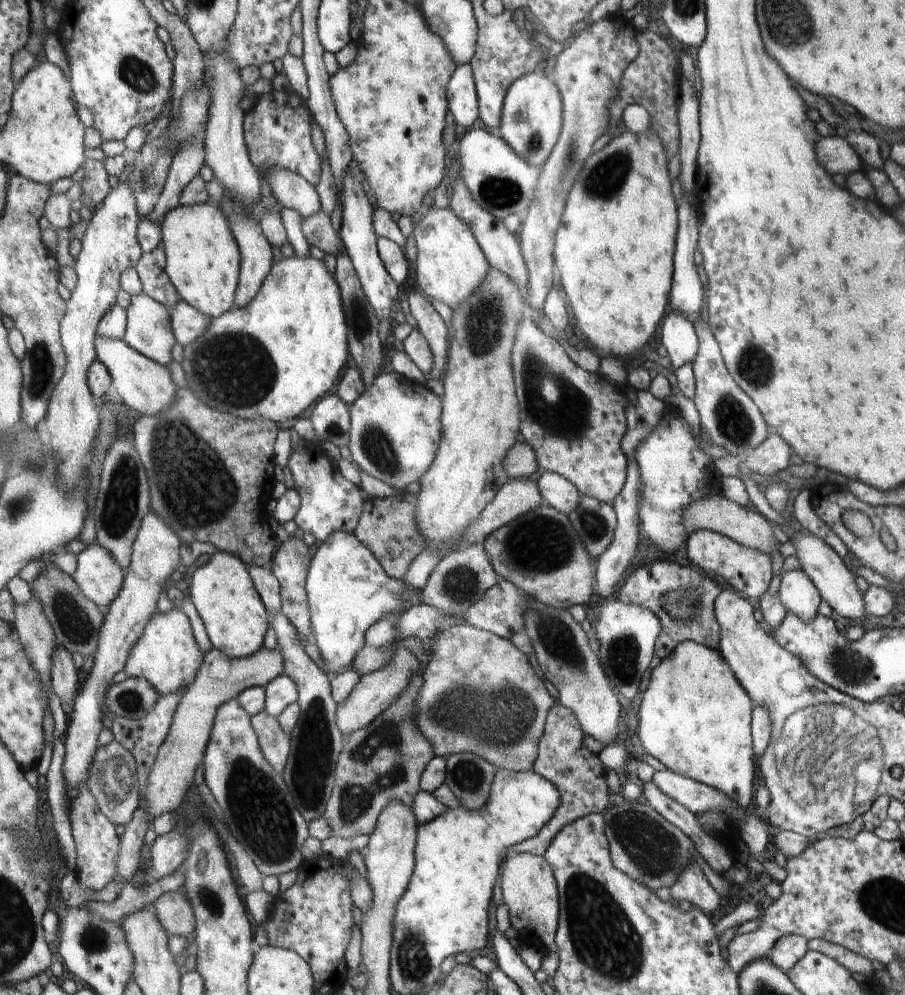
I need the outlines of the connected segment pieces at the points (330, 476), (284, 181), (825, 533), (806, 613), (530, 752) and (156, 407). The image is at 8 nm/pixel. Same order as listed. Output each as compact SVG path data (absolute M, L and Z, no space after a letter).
M301 439L287 466L294 480L293 489L301 498L300 508L293 518L297 528L322 541L336 531L353 533L363 509L363 493L361 487L340 473L338 462L330 460L319 444Z
M273 169L269 171L262 181L266 181L280 205L293 208L307 219L320 212L320 199L312 186L299 174L290 172L288 169Z
M803 489L799 490L798 495L795 498L794 505L792 510L794 510L792 519L794 521L794 524L797 525L799 528L802 528L806 530L811 535L816 535L817 537L820 537L825 543L828 543L828 546L831 546L832 549L842 558L842 561L846 564L848 568L848 564L846 563L849 558L849 550L846 548L846 544L832 532L832 529L829 526L826 526L826 523L823 520L820 520L819 516L816 516L816 513L814 510L812 510L812 505L810 504L810 491L809 489Z
M801 570L784 572L777 597L787 612L793 612L806 623L815 620L823 599L815 583Z
M454 625L434 636L429 659L428 665L422 670L421 677L423 678L423 685L419 688L417 694L415 702L417 715L413 720L423 737L431 743L434 756L448 758L456 753L474 753L498 769L508 769L509 771L516 772L533 769L538 754L539 740L544 734L544 722L546 722L548 713L552 706L557 703L557 700L554 692L552 690L546 690L546 684L534 674L534 670L530 668L530 664L526 660L526 654L522 654L520 648L515 646L515 643L494 634L492 631L477 629L470 625Z
M100 334L95 336L95 353L100 362L111 373L114 382L113 392L126 407L142 415L157 415L175 401L177 386L172 382L171 371L155 360L128 346L124 339L111 339Z

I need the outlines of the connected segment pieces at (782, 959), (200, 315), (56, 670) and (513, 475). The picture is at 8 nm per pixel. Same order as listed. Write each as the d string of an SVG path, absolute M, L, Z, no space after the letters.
M785 934L769 950L768 958L788 973L809 952L807 941L800 935Z
M180 299L170 310L172 332L176 342L185 347L192 344L211 322L207 315Z
M62 645L57 646L52 657L51 685L60 698L62 710L69 716L79 691L78 673L72 661L72 653L69 653Z
M517 442L508 452L503 463L507 477L512 479L528 479L540 472L534 449L526 442Z

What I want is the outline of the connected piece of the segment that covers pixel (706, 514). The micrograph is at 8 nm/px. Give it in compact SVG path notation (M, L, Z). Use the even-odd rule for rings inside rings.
M718 490L695 503L691 503L685 509L683 523L687 528L687 534L698 529L716 531L718 534L727 535L728 538L735 539L741 545L751 547L769 557L773 557L777 552L780 553L781 543L772 532L774 524L756 509L744 508L729 501Z

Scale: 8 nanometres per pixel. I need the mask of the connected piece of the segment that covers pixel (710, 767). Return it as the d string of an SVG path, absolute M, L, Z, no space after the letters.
M684 641L652 669L649 685L640 702L637 718L639 725L634 737L636 742L644 746L648 755L660 760L672 772L721 790L746 810L752 798L754 782L750 714L753 714L752 698L736 678L720 650L694 641Z

